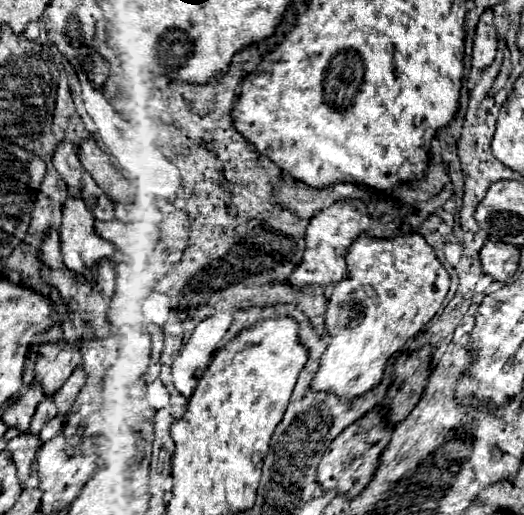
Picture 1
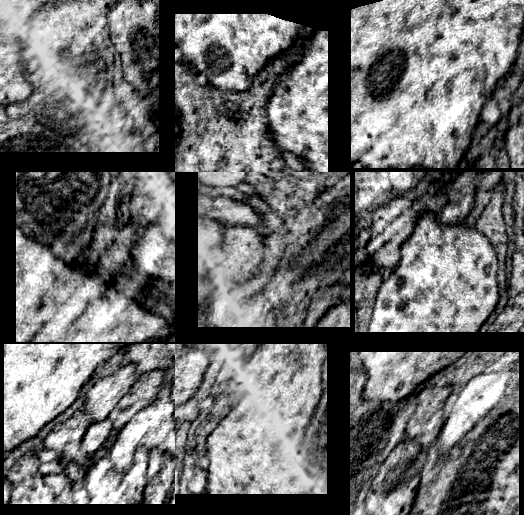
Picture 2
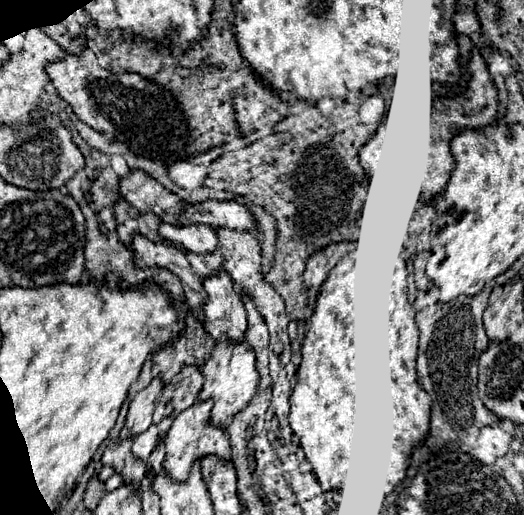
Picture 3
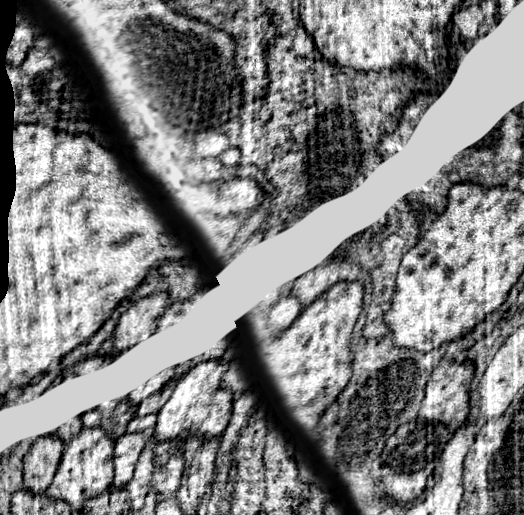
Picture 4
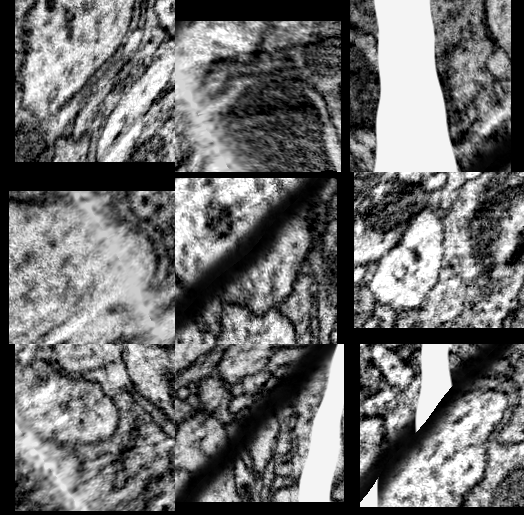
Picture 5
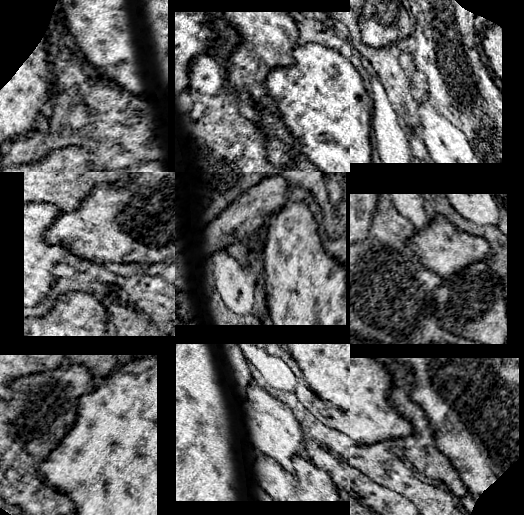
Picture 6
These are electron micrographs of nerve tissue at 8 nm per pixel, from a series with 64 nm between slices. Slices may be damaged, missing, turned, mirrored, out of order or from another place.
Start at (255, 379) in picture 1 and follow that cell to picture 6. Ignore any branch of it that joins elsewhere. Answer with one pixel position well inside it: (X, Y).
(340, 358)

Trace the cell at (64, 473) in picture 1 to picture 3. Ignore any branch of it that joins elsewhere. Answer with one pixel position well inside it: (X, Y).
(181, 505)

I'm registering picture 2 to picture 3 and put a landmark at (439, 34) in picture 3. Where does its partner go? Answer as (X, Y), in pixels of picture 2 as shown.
(463, 108)

